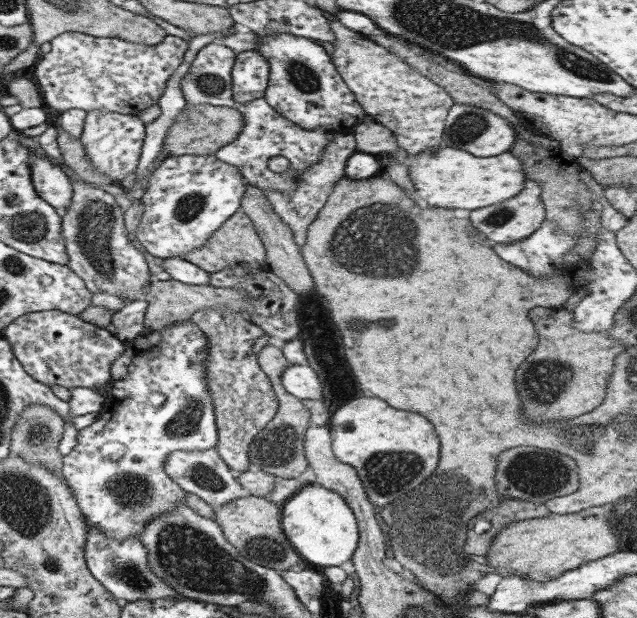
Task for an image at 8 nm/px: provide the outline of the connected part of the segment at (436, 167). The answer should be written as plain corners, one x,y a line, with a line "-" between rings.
441,145
409,155
408,175
420,199
432,207
446,209
478,209
492,203
504,203
525,188
525,169
519,157
510,151
492,157
474,157
461,149
440,149

